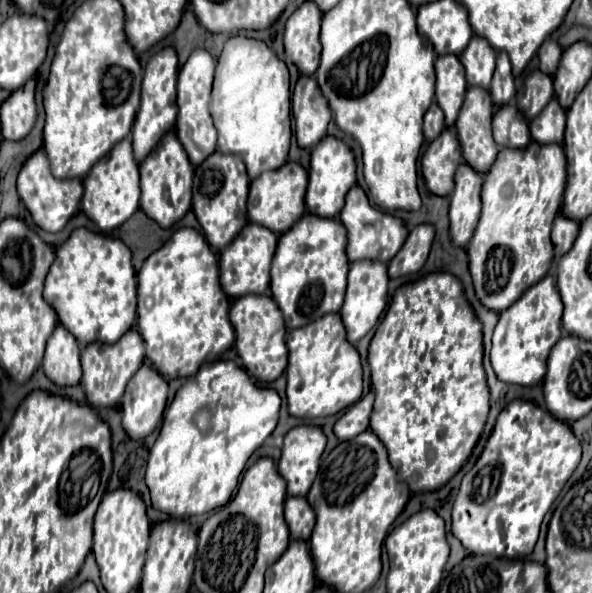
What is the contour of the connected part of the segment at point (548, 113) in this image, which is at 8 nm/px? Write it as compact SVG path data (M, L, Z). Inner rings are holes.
M552 97L548 107L540 111L536 119L532 119L530 135L536 143L562 143L564 141L564 125L566 125L566 111L560 107L558 99Z

